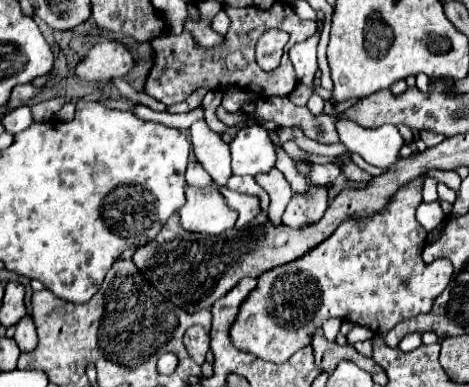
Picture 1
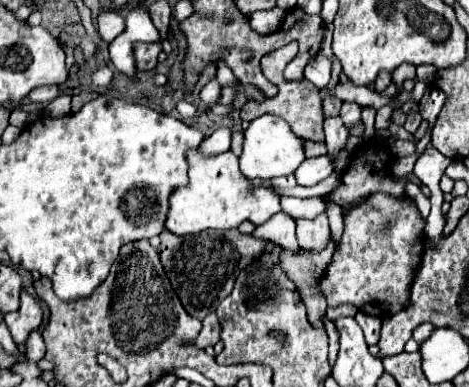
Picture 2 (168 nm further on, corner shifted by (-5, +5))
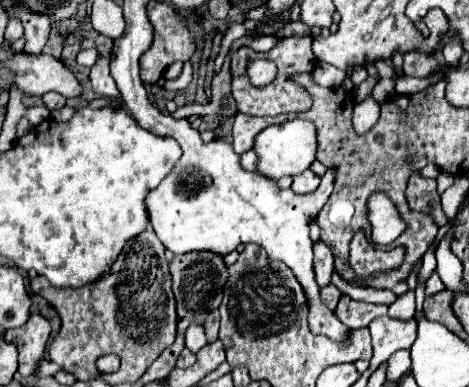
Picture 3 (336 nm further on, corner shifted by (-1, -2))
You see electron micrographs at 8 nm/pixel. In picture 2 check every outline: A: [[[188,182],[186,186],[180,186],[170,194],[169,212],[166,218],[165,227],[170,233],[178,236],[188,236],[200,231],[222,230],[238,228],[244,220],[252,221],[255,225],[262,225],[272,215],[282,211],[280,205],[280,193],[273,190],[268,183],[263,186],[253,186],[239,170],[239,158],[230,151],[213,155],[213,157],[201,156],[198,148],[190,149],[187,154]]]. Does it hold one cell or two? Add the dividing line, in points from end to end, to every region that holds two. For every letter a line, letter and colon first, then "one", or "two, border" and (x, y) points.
A: one

